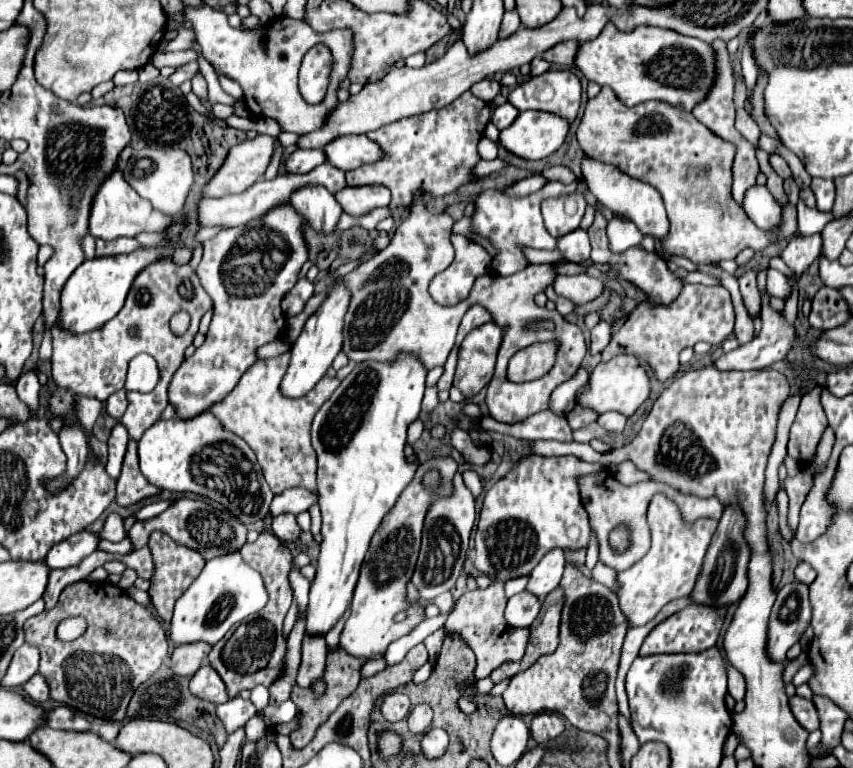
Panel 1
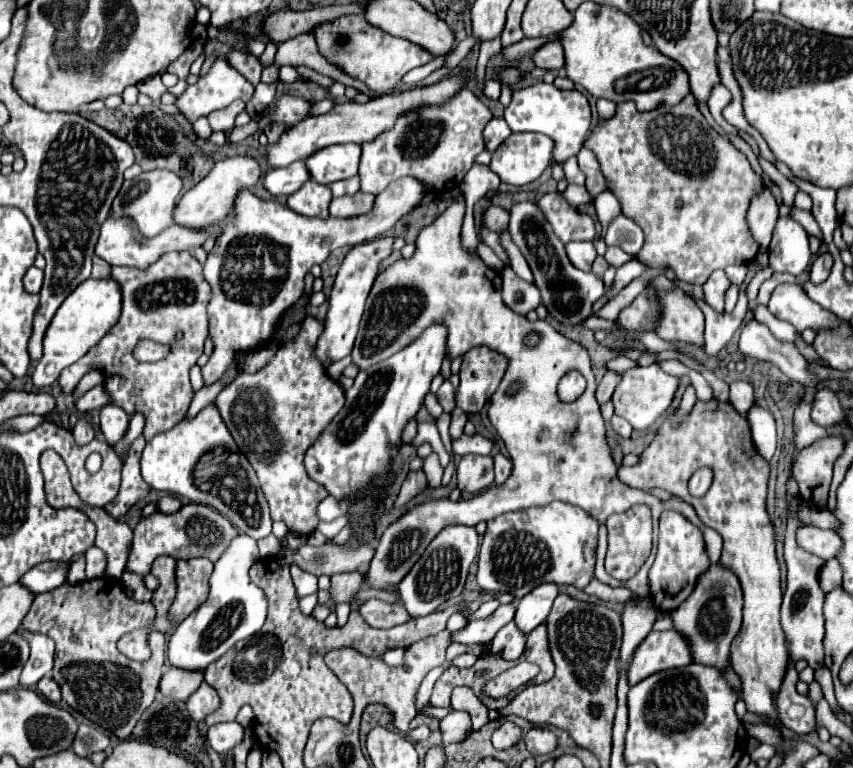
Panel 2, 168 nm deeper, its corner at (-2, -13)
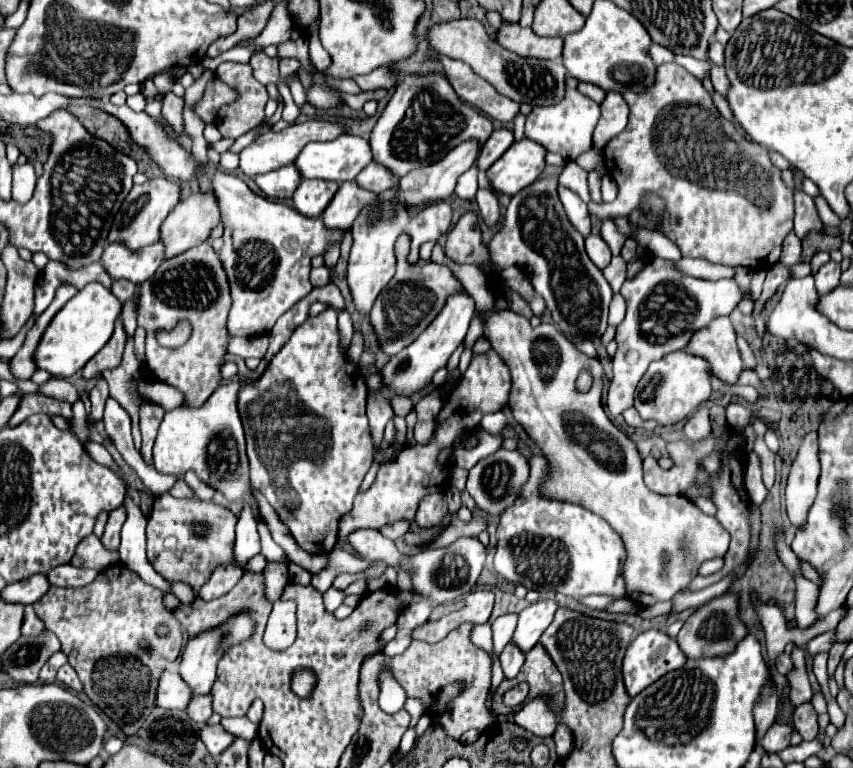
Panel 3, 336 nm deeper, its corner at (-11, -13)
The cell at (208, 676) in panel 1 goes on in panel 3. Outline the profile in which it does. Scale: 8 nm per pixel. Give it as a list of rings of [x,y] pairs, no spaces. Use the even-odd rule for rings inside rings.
[[[201,695],[201,697],[193,697],[189,701],[189,707],[187,707],[187,715],[191,721],[199,723],[199,725],[205,725],[207,719],[211,717],[213,709],[211,709],[211,695]]]

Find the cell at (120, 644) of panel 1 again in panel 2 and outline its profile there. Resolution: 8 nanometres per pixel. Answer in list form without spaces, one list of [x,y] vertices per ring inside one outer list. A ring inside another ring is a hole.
[[[100,577],[78,585],[64,583],[54,591],[36,595],[22,621],[22,629],[56,641],[52,679],[62,689],[62,701],[118,739],[126,739],[142,711],[156,697],[166,661],[166,639],[160,631],[148,635],[152,655],[146,661],[128,659],[118,651],[116,643],[130,631],[150,627],[154,619],[156,609],[152,603],[138,603],[136,599],[126,597],[124,585],[118,579]]]

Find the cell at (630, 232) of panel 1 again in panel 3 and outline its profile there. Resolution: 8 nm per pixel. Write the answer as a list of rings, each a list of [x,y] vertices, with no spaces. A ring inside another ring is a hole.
[[[613,295],[611,307],[609,307],[609,325],[617,327],[625,317],[625,301],[621,295]]]

